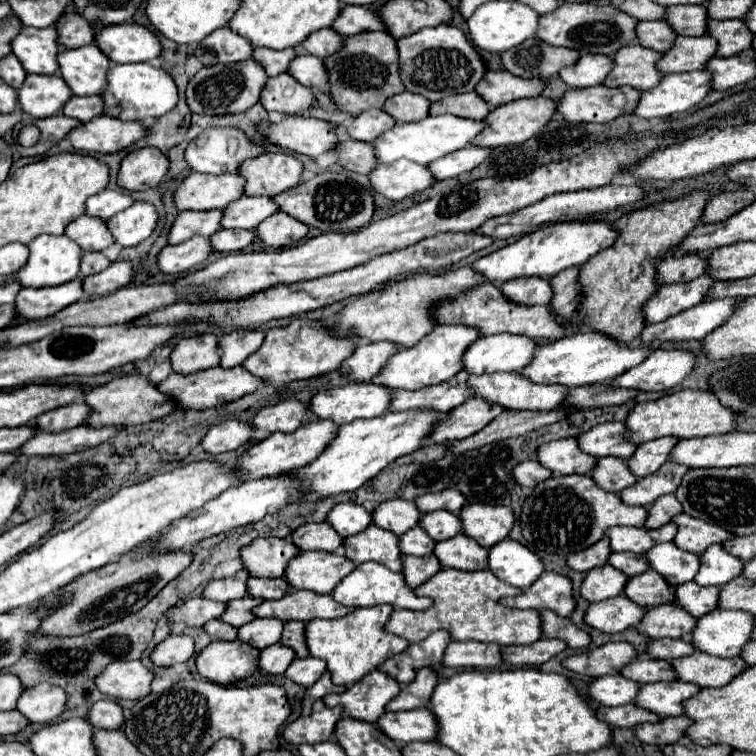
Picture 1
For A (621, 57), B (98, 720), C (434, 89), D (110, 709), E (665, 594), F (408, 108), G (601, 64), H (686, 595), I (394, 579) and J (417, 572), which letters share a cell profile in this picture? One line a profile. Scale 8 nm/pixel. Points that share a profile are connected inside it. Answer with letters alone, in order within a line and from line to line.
A
B D
C
E
F
G
H
I
J

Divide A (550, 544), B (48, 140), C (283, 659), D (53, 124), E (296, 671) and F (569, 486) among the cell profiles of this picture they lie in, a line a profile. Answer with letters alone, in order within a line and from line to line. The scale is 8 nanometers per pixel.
A F
B D
C
E

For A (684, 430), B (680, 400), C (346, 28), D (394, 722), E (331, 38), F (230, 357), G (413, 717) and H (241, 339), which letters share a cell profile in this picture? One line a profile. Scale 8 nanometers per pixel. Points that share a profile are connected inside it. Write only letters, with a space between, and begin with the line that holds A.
A B
C
D G
E
F H

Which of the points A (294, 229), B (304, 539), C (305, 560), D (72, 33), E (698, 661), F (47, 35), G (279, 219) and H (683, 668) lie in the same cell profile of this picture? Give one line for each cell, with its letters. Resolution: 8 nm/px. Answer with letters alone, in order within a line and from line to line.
A G
B
C
D
E H
F

